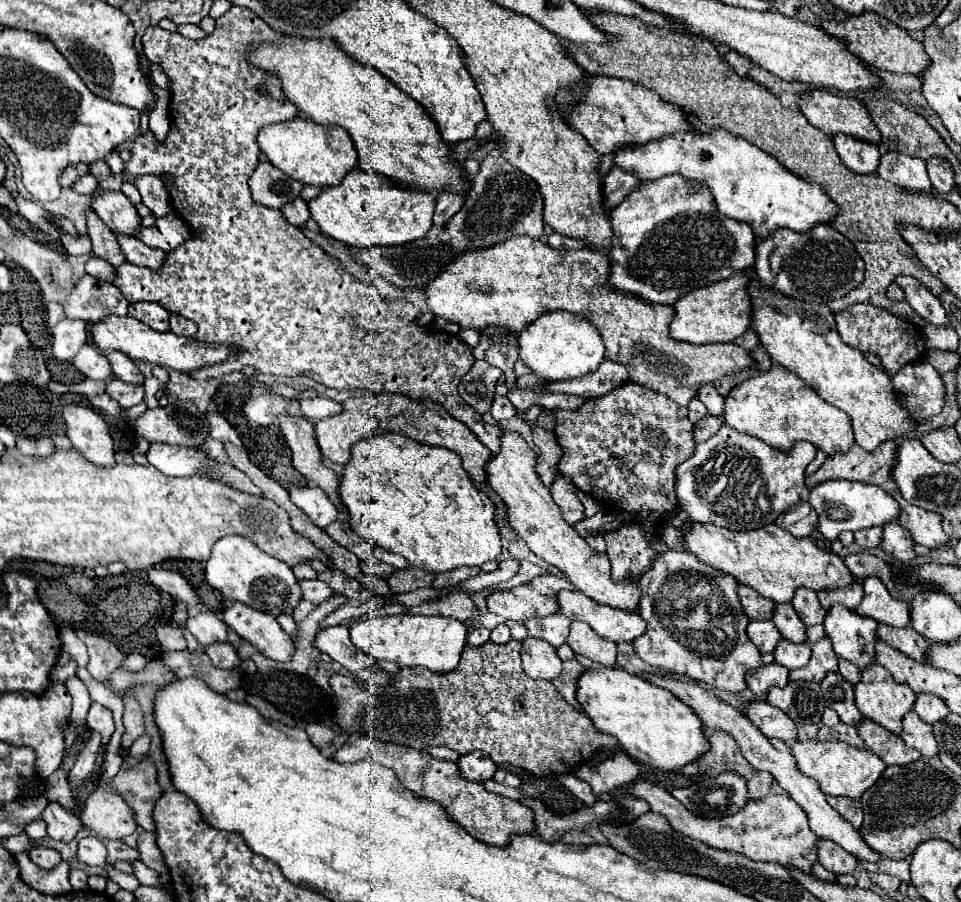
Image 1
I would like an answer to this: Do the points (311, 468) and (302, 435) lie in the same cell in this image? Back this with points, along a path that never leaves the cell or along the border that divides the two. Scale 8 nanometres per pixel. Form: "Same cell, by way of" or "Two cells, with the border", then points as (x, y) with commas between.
Same cell, by way of (311, 452)

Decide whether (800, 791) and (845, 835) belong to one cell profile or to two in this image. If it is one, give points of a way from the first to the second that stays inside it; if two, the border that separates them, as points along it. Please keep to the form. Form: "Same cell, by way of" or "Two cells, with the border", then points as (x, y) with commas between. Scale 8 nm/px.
Same cell, by way of (802, 798)

